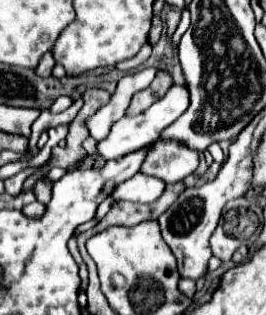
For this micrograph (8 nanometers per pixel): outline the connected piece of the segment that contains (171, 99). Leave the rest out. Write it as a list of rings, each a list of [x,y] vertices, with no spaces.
[[[171,86],[167,90],[167,94],[163,98],[159,98],[153,106],[149,106],[145,112],[117,120],[111,126],[109,136],[97,144],[97,154],[105,160],[111,160],[117,156],[125,156],[125,152],[135,152],[137,148],[145,148],[145,144],[149,144],[149,140],[157,140],[161,130],[165,130],[169,124],[173,124],[173,120],[177,116],[181,116],[181,112],[185,112],[187,106],[189,106],[189,92],[185,92],[183,86]]]

